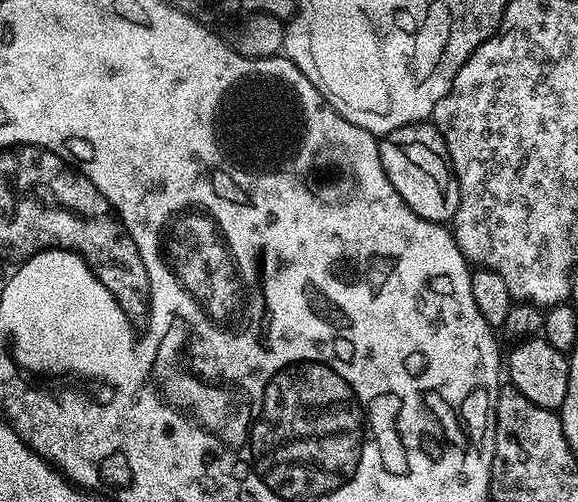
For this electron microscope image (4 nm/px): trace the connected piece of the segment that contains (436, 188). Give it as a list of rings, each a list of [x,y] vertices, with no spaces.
[[[431,124],[403,126],[383,135],[379,143],[382,168],[398,196],[427,222],[451,223],[460,207],[460,185],[452,170],[446,144],[436,127]]]

